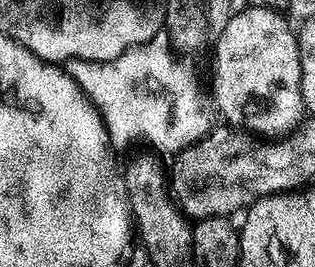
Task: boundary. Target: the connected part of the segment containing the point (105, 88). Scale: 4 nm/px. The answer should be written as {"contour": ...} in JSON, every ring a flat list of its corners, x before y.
{"contour":[[162,30,157,33,151,41,133,45,127,52,121,53,113,60,85,61,79,60,78,58,72,58,70,61,63,64,65,73,71,76,71,78,79,84,81,91,88,96,93,106,100,112,101,120,107,128,109,142,112,143,114,149,121,150,121,148,129,148,135,144,147,144,163,154,173,156,208,135,209,131,214,127,215,121,213,121,213,118,215,119,215,116,211,110,210,112,205,110,205,98,207,102,207,96,206,93,205,96,203,94,201,80,196,66,185,58,178,59,174,52,176,53,172,35,168,31]]}

